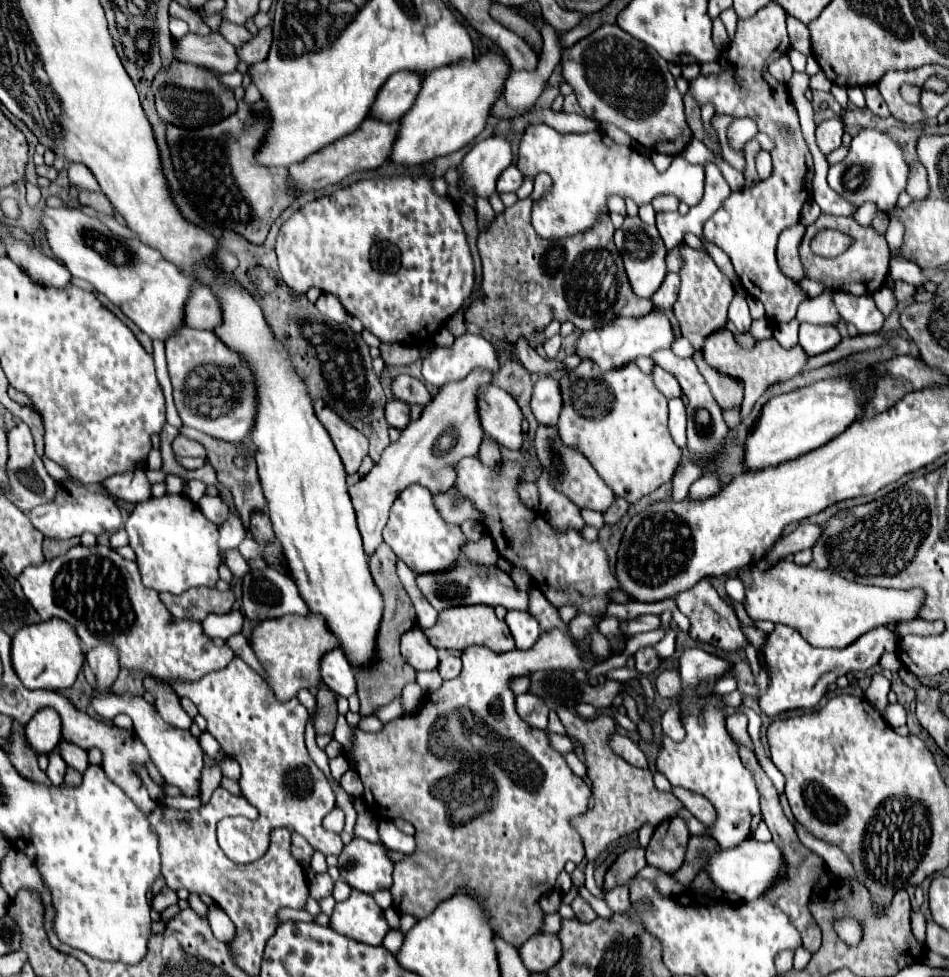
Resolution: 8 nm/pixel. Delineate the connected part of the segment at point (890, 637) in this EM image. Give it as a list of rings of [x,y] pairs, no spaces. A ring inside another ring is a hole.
[[[776,624],[774,632],[768,634],[768,640],[762,650],[764,662],[770,668],[770,682],[766,694],[760,698],[760,710],[766,716],[776,716],[786,710],[814,708],[820,702],[820,698],[828,692],[828,686],[836,682],[838,676],[858,670],[864,672],[876,666],[884,652],[896,652],[896,636],[886,626],[870,630],[868,634],[852,642],[852,646],[838,650],[838,648],[814,648],[794,628]]]

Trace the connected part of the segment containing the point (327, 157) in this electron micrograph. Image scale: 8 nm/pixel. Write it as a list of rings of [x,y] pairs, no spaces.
[[[366,116],[366,120],[360,124],[358,130],[352,134],[340,138],[338,142],[332,142],[332,146],[312,154],[312,158],[306,158],[304,162],[298,162],[290,168],[290,178],[292,184],[298,186],[300,190],[312,190],[312,188],[326,188],[330,184],[342,182],[346,176],[358,172],[358,170],[372,170],[382,166],[384,162],[390,160],[392,144],[396,140],[400,128],[400,120],[396,122],[382,122],[374,116]]]

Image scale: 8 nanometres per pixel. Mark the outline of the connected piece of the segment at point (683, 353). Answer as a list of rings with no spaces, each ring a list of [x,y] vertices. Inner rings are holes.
[[[678,338],[678,340],[674,342],[672,350],[674,350],[674,354],[680,356],[680,358],[692,358],[692,356],[694,356],[694,348],[692,348],[692,344],[690,344],[688,340],[684,340],[684,338]]]

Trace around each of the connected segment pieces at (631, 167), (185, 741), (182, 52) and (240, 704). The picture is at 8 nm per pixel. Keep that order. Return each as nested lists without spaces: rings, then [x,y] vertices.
[[[532,124],[532,126],[528,126],[528,130],[520,142],[518,168],[524,176],[536,176],[540,172],[546,172],[552,178],[552,188],[538,202],[534,202],[534,208],[532,208],[532,226],[536,228],[536,232],[542,238],[552,238],[552,240],[572,236],[578,232],[586,232],[588,228],[592,228],[598,214],[608,212],[606,198],[610,194],[618,194],[622,198],[628,196],[638,206],[650,204],[652,198],[656,198],[660,194],[672,194],[680,202],[686,202],[688,206],[696,206],[704,192],[704,166],[696,166],[696,164],[686,162],[682,156],[674,156],[670,168],[664,174],[660,174],[660,172],[656,172],[650,158],[640,156],[634,148],[620,146],[620,144],[612,142],[608,136],[602,138],[600,130],[586,132],[586,134],[560,134],[554,128],[550,128],[548,124]]]
[[[110,694],[110,696],[96,696],[90,700],[94,710],[104,718],[104,720],[112,720],[118,712],[128,714],[134,722],[134,732],[140,738],[140,742],[144,742],[150,760],[154,762],[154,766],[158,768],[158,772],[162,774],[164,782],[170,786],[176,786],[182,796],[199,796],[201,791],[198,787],[200,774],[204,766],[204,750],[200,748],[198,740],[190,734],[190,730],[180,730],[174,728],[170,724],[166,724],[160,714],[156,712],[156,708],[152,704],[148,704],[140,694]]]
[[[188,32],[186,36],[176,40],[176,60],[190,62],[196,66],[208,66],[218,72],[234,72],[238,64],[236,48],[218,32],[210,32],[208,36],[198,36]]]
[[[234,658],[224,670],[206,674],[200,682],[168,682],[172,690],[180,698],[190,698],[198,712],[206,718],[208,722],[208,732],[220,742],[224,754],[228,758],[234,758],[240,768],[240,788],[242,794],[246,796],[252,806],[258,808],[258,818],[256,820],[246,820],[246,818],[224,818],[218,822],[218,844],[224,850],[224,854],[234,860],[234,862],[254,862],[258,860],[270,846],[270,832],[274,828],[288,828],[304,836],[310,846],[322,854],[334,854],[338,856],[344,848],[342,840],[338,834],[328,832],[322,826],[322,818],[336,806],[336,798],[332,792],[332,786],[324,772],[314,764],[310,758],[306,744],[304,744],[304,726],[308,720],[306,708],[298,702],[298,698],[292,698],[288,702],[276,700],[276,696],[270,692],[270,686],[240,658]]]

